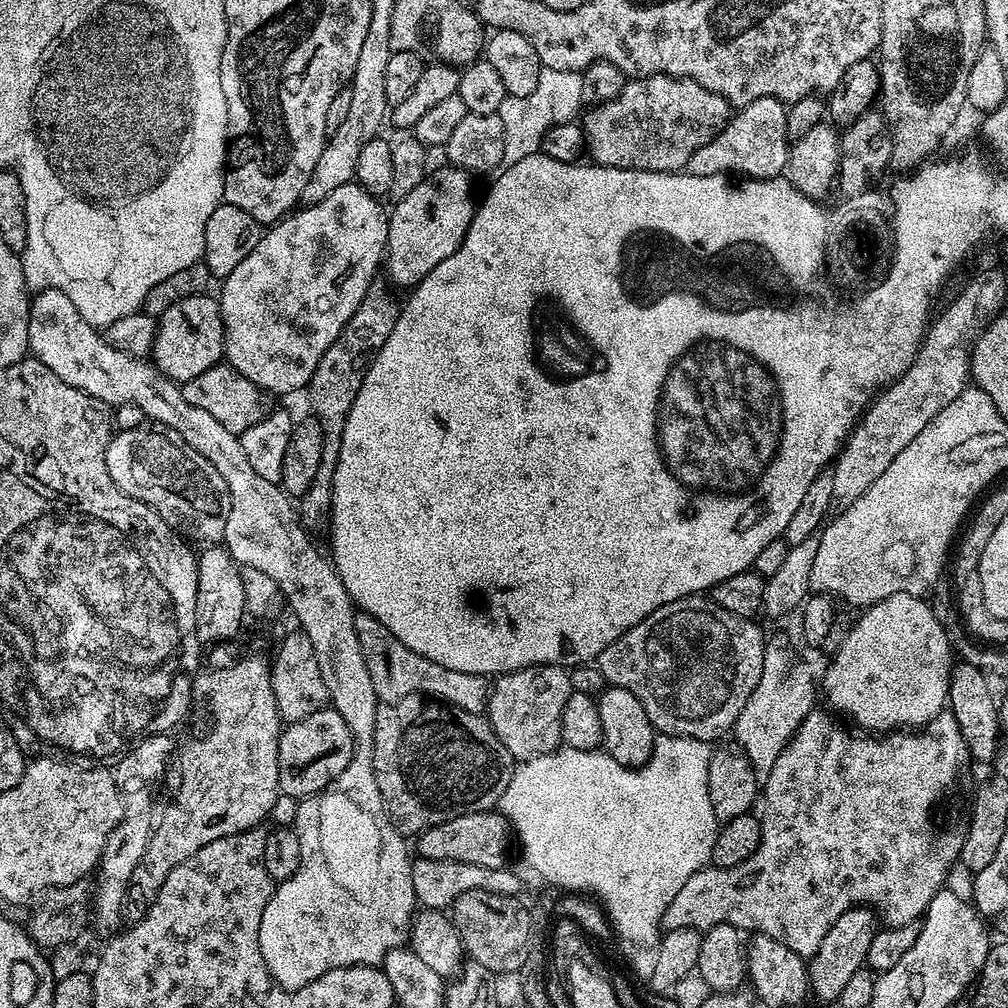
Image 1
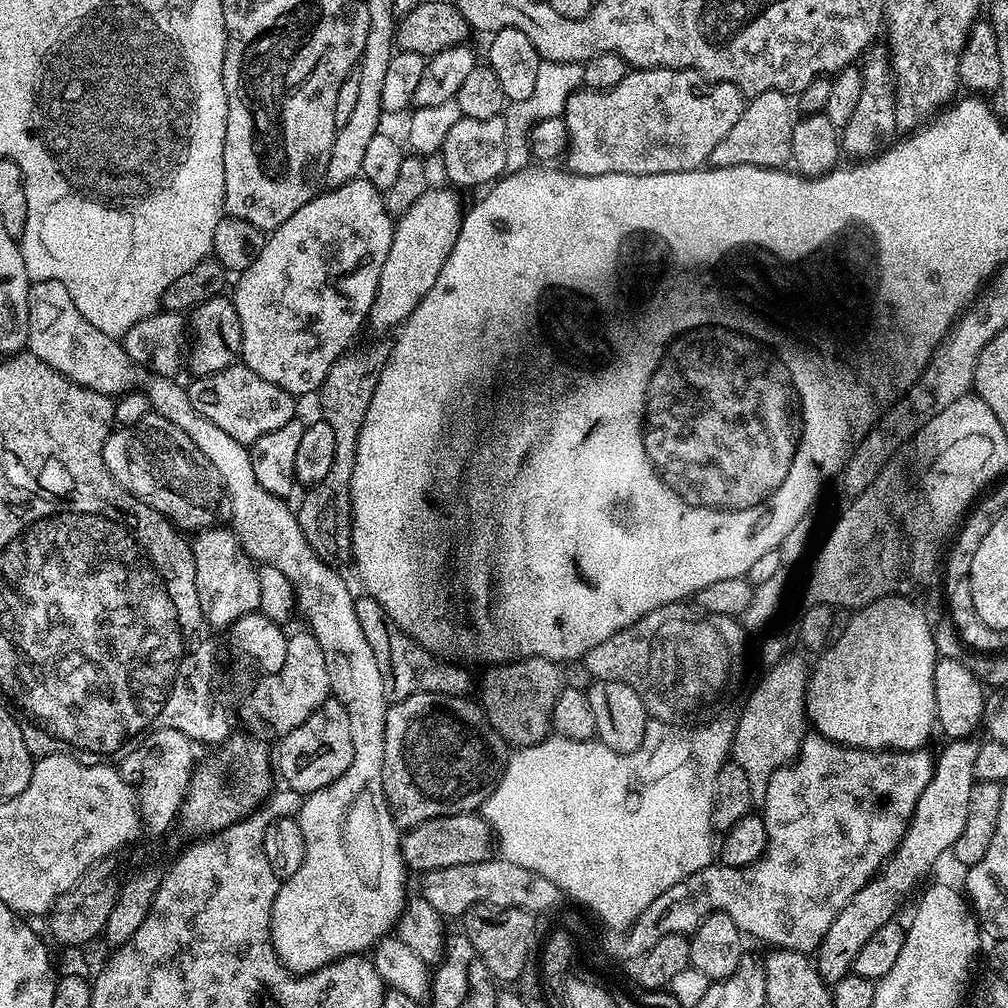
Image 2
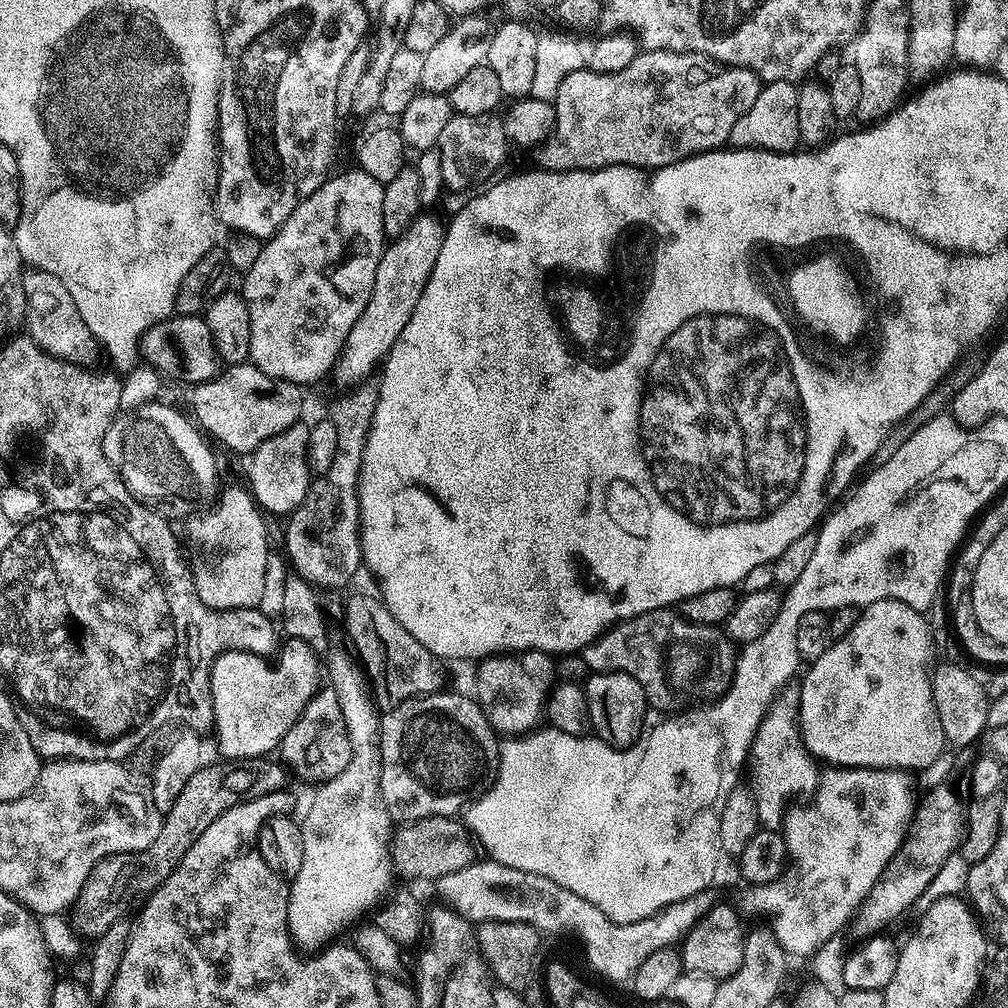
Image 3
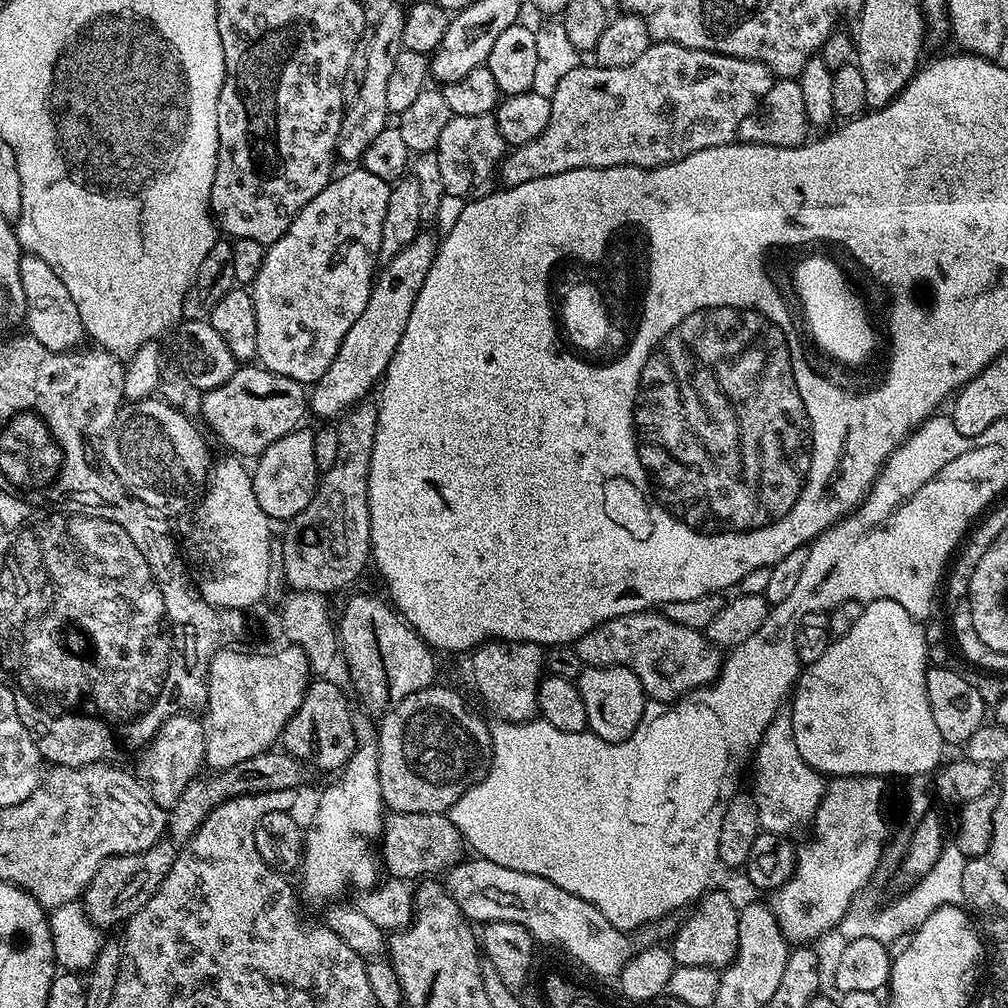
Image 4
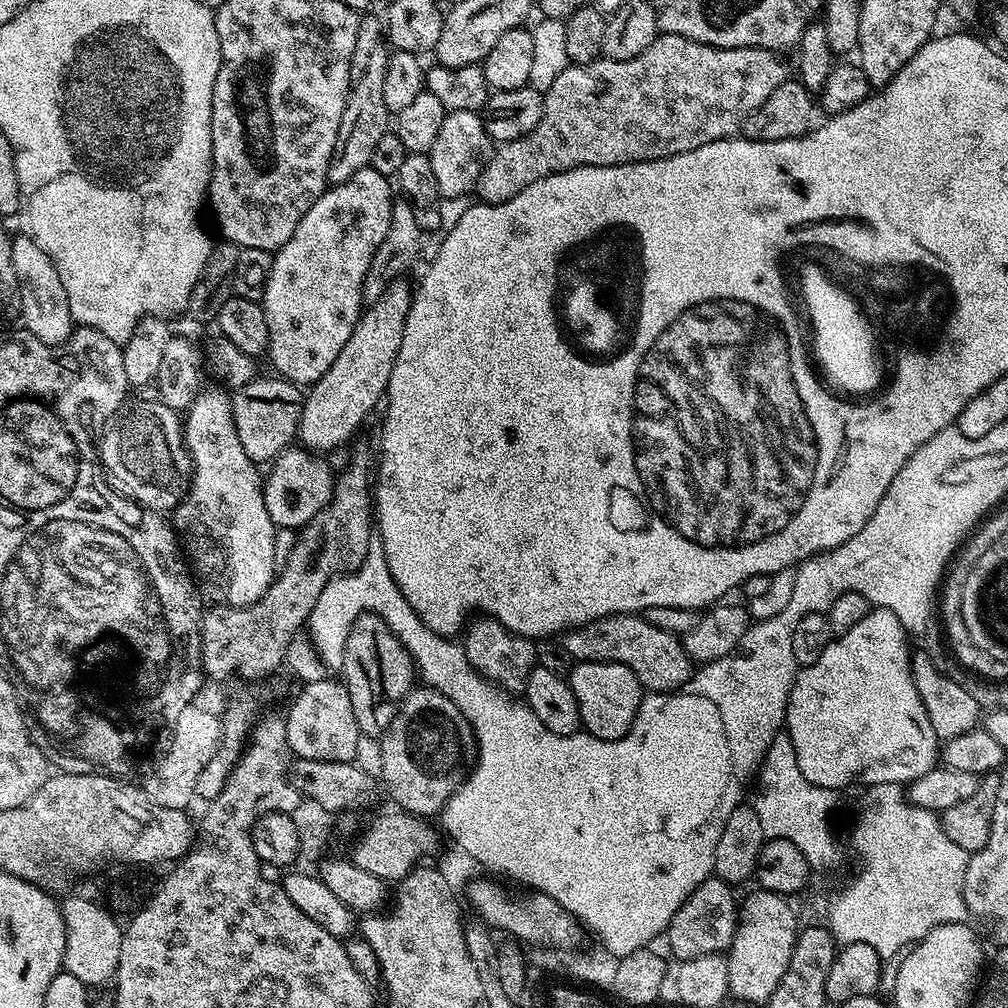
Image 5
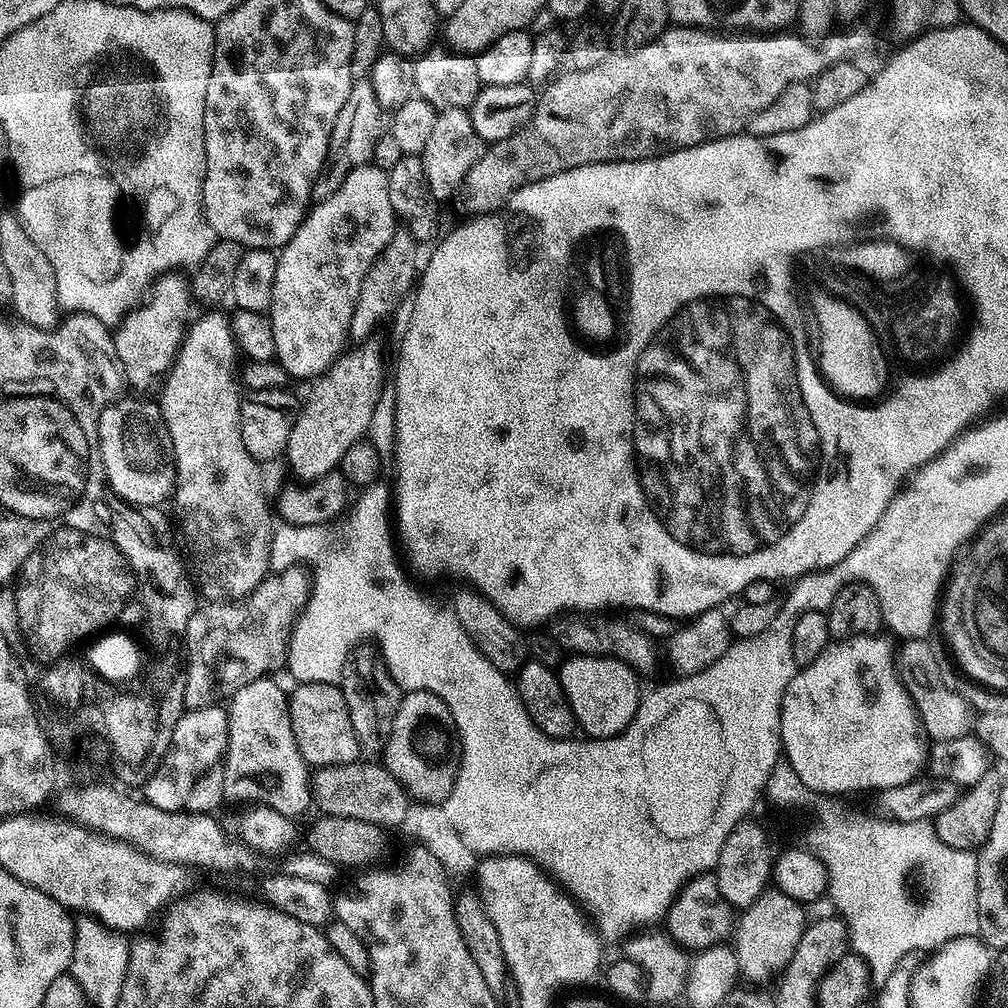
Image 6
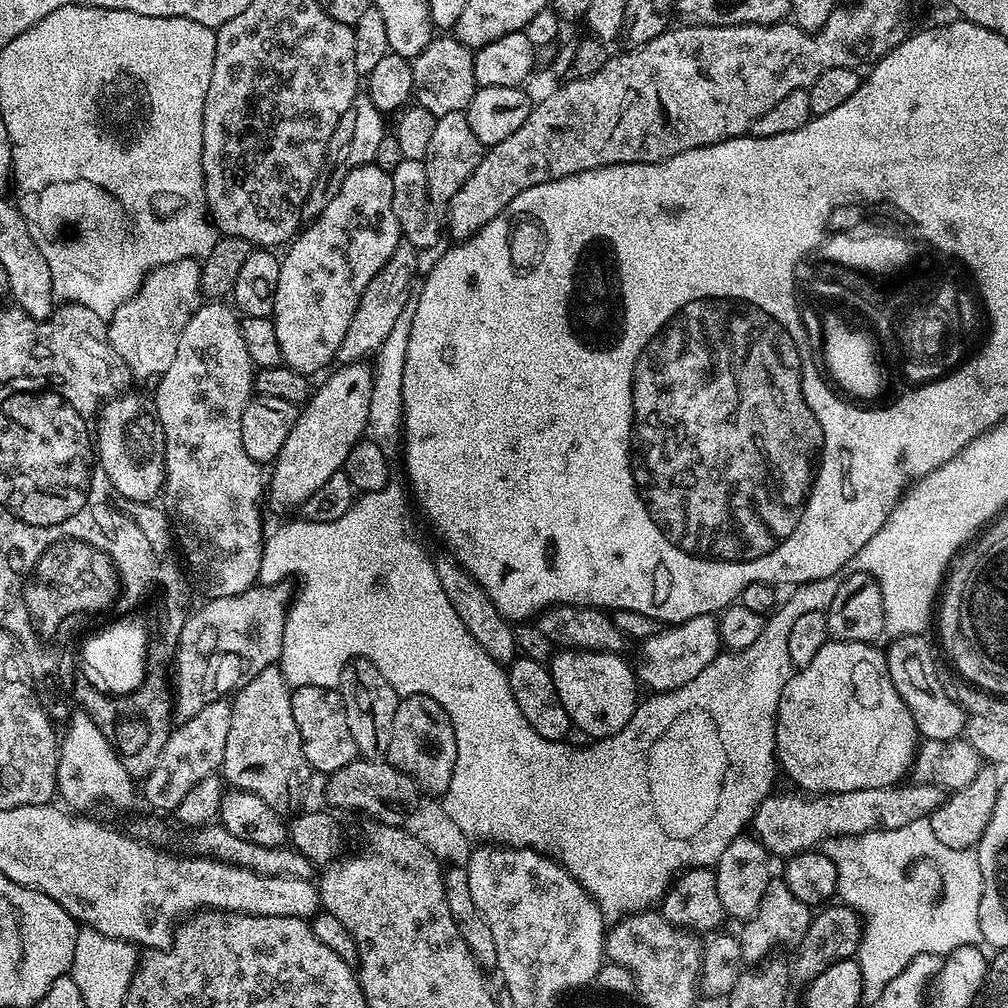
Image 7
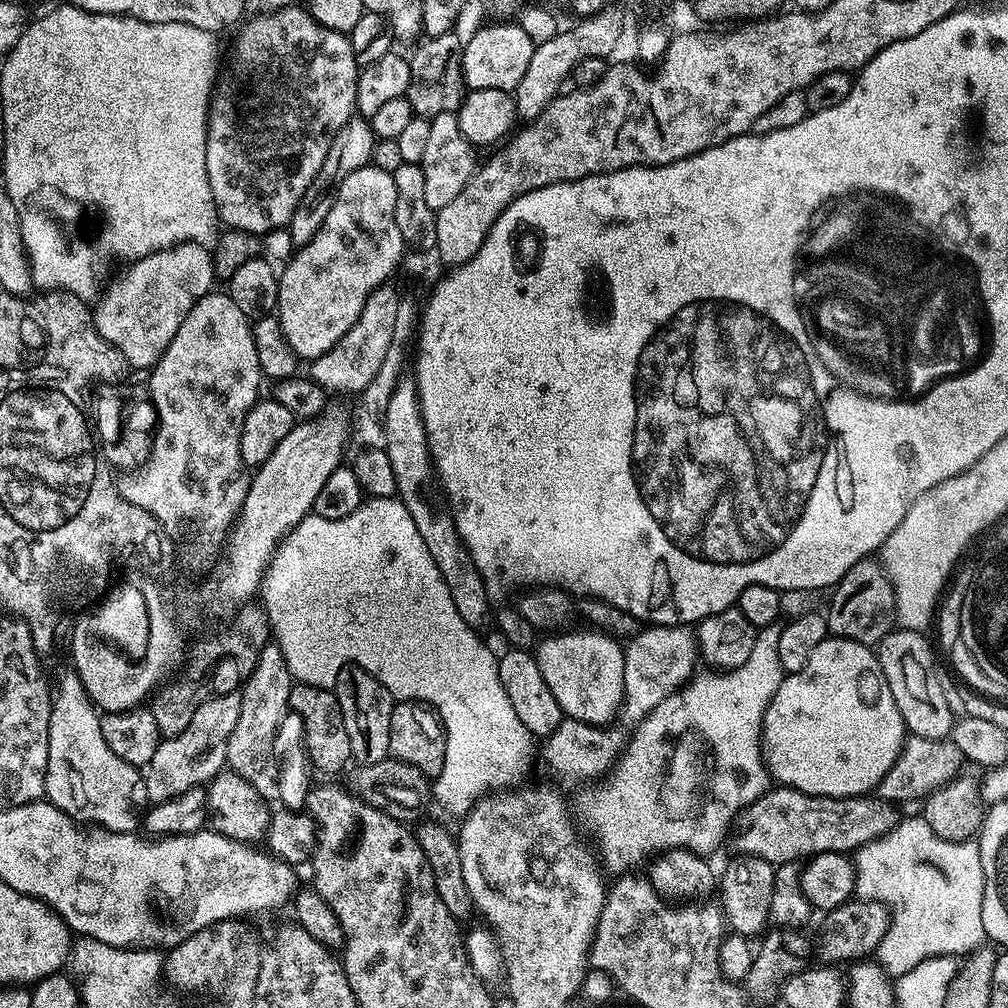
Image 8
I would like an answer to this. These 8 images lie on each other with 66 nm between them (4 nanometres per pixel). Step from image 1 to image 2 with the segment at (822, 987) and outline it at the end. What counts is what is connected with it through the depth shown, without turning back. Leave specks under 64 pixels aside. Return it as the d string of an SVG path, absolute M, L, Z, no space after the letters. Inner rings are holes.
M976 738L951 740L945 743L940 756L934 762L932 780L912 811L912 822L904 832L896 851L885 861L878 875L862 890L853 894L842 906L838 918L830 924L830 930L822 938L814 953L814 963L825 984L837 984L842 977L852 972L854 958L866 942L870 942L874 930L893 923L896 907L912 892L915 884L923 885L929 879L932 867L940 860L943 852L948 853L962 836L969 817L970 798L976 787L974 763L978 758L981 741ZM925 879L925 880L924 880ZM924 880L924 881L923 881Z

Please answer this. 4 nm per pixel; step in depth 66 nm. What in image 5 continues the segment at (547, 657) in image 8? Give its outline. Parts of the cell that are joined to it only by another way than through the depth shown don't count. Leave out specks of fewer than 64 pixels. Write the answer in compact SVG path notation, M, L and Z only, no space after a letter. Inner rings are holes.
M576 662L566 679L574 690L574 698L578 698L580 723L589 736L617 740L632 729L642 699L640 680L634 670L614 662Z

